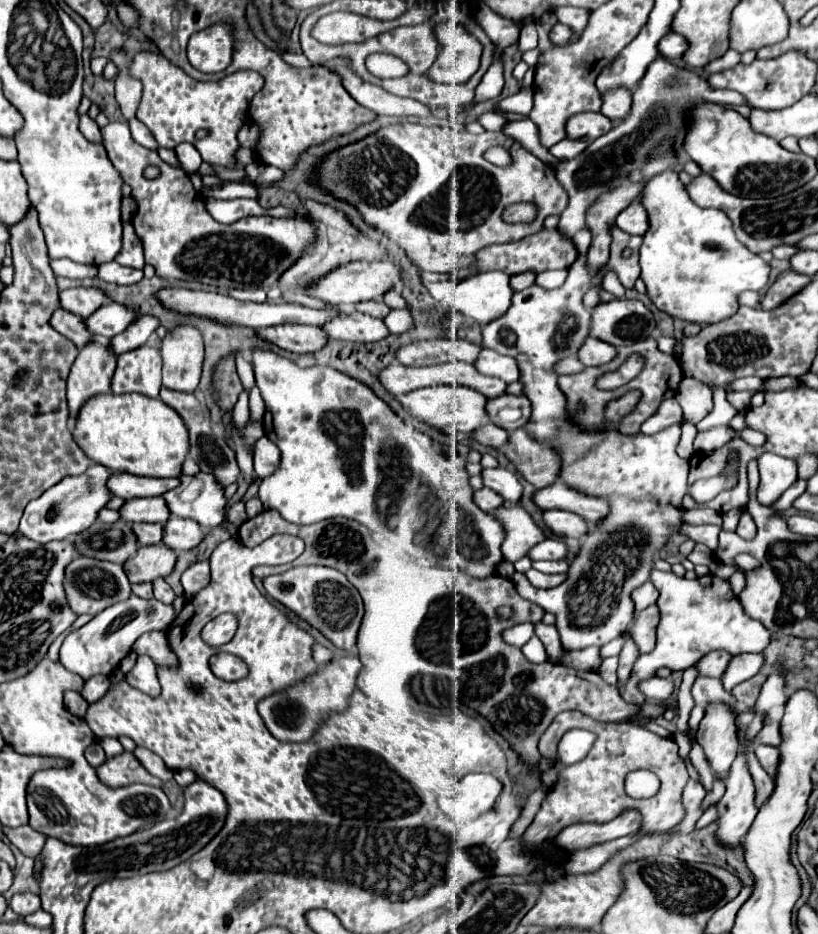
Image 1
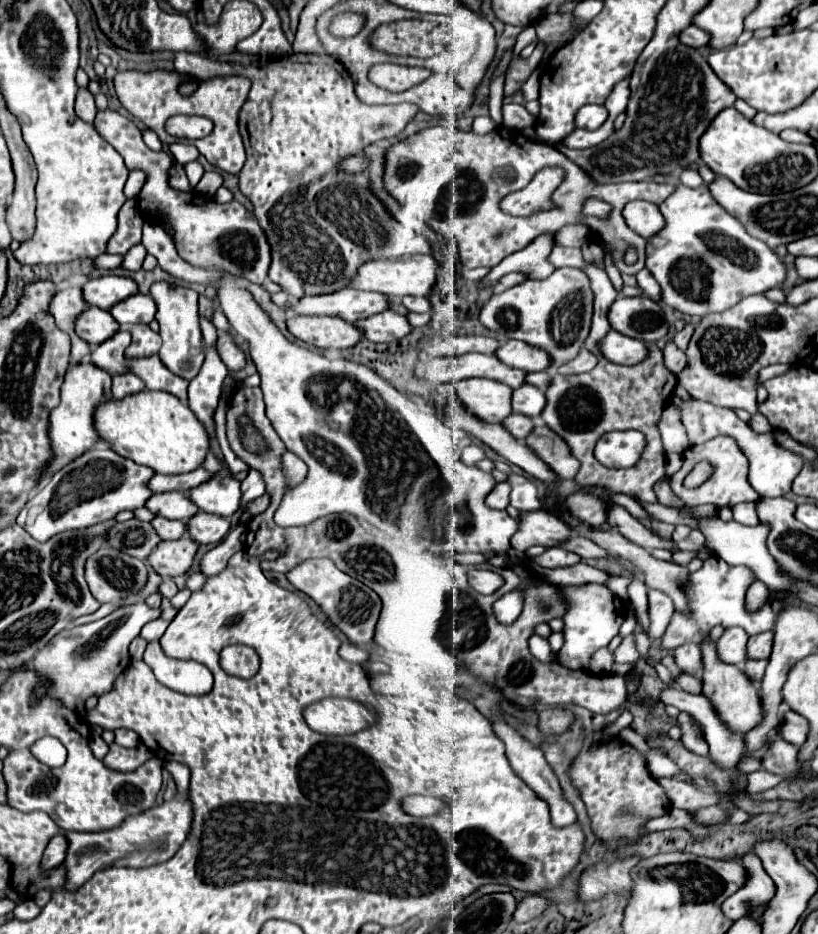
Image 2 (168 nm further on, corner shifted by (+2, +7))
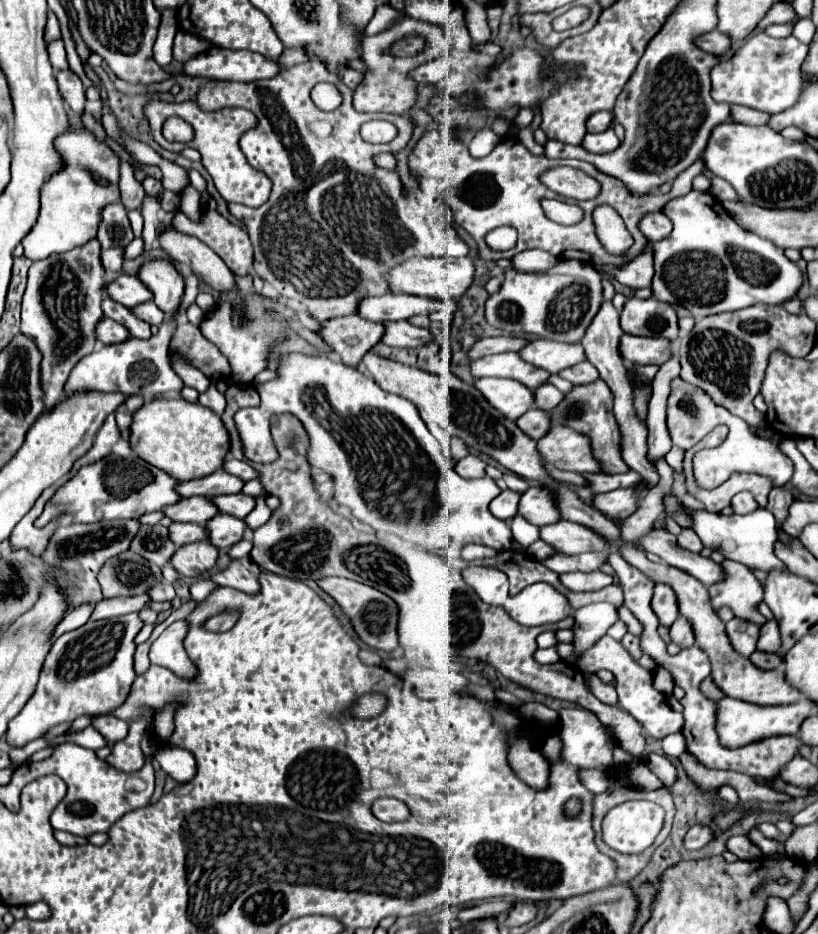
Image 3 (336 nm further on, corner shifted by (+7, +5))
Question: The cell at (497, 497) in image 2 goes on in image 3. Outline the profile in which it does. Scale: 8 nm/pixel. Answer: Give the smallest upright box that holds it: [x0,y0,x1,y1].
[490,490,520,522]

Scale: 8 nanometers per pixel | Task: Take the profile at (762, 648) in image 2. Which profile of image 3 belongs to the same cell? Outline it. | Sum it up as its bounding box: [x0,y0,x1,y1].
[758,620,782,652]

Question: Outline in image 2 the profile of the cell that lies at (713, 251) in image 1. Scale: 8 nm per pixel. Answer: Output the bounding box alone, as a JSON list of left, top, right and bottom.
[647,184,785,316]

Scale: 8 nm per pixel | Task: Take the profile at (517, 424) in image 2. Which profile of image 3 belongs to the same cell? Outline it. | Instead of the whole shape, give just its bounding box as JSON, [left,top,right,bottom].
[516,408,552,440]

